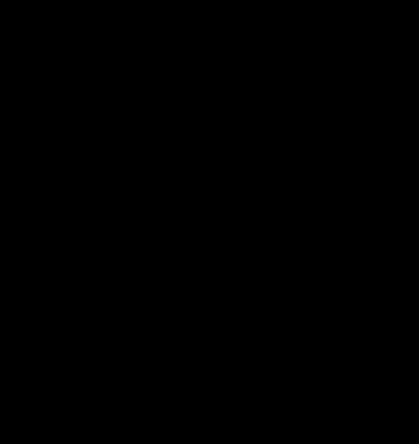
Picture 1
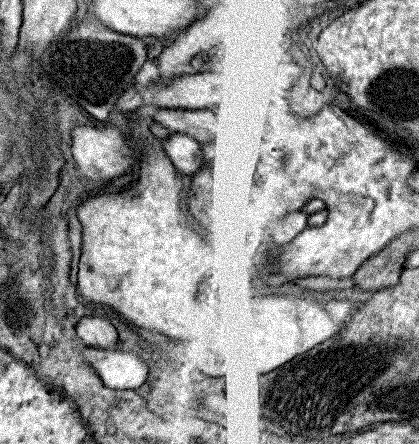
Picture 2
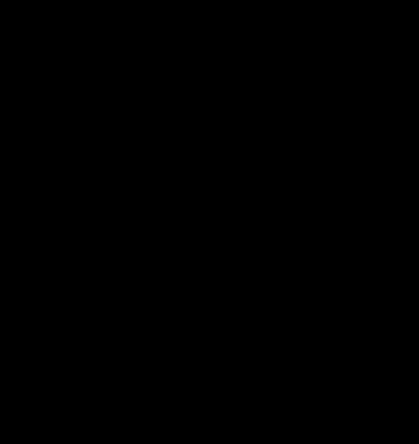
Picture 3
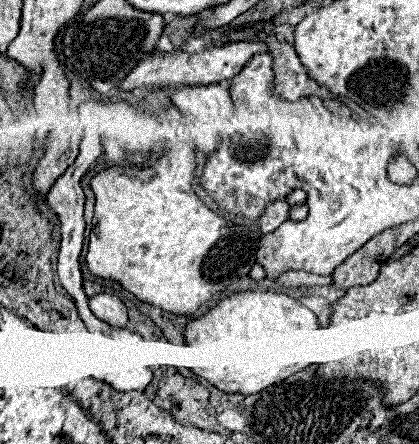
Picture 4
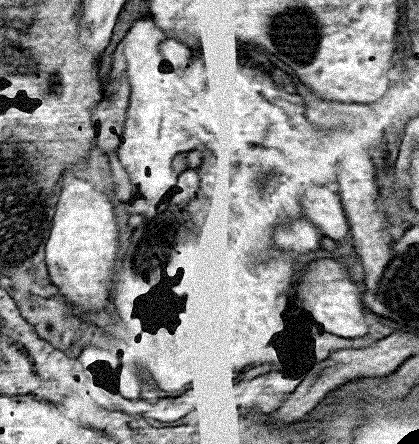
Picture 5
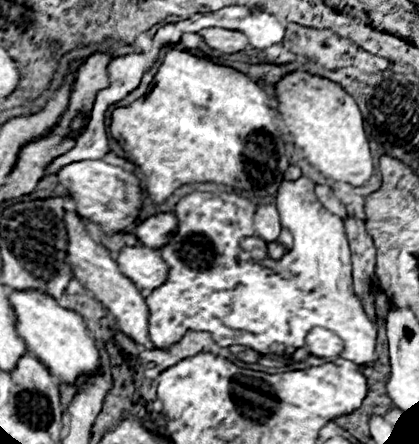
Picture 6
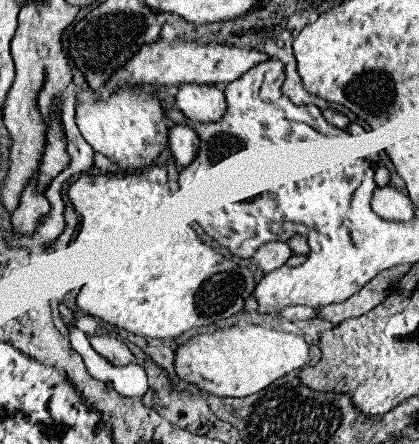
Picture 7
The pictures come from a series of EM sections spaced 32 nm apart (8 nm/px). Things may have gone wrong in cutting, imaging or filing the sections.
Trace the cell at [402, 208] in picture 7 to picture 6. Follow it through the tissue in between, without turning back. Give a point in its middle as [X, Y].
[324, 342]

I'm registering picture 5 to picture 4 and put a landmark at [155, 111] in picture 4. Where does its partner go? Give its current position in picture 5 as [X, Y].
[338, 261]

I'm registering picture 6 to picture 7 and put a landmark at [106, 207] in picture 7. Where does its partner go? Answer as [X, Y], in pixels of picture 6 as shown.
[148, 126]

